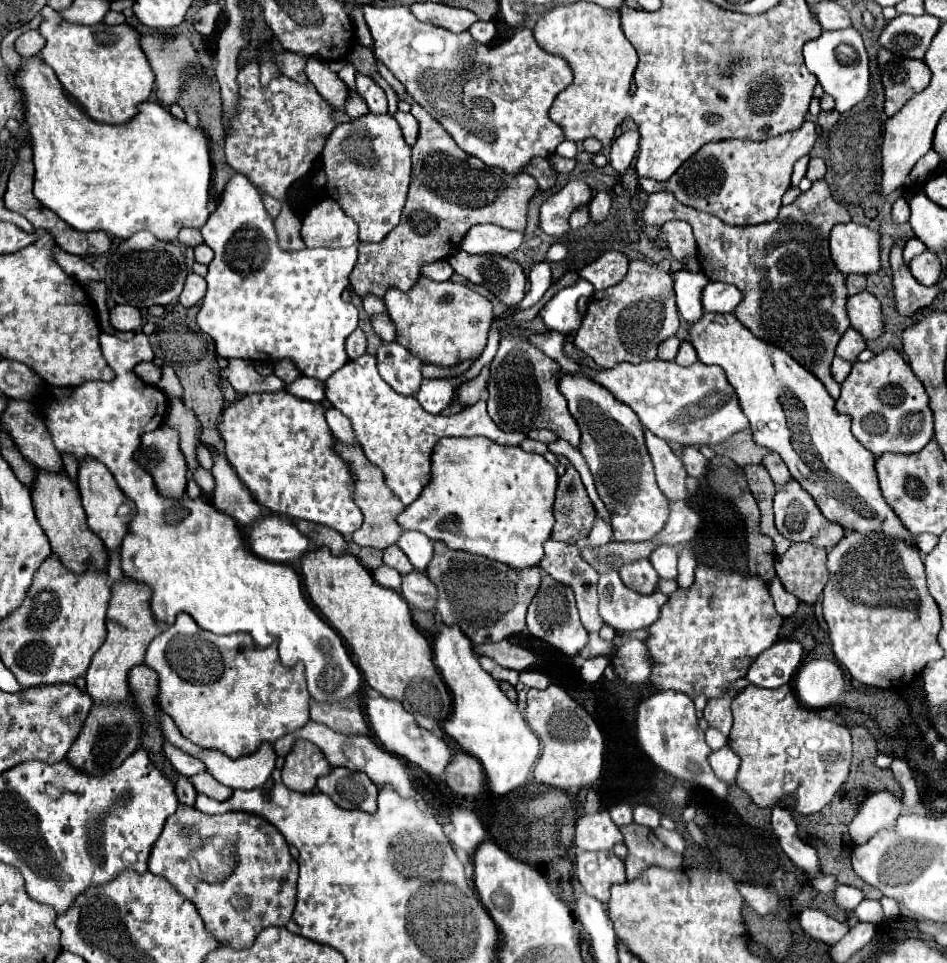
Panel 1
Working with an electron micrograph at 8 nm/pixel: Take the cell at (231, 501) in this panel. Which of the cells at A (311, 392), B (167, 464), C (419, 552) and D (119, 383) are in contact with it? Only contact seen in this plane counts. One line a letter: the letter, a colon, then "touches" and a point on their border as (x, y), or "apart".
A: apart
B: apart
C: apart
D: touches (225, 513)

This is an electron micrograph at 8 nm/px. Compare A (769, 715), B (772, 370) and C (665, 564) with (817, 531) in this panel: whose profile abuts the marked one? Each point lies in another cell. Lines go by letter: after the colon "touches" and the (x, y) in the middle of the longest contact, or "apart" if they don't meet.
A: apart
B: touches (817, 505)
C: apart

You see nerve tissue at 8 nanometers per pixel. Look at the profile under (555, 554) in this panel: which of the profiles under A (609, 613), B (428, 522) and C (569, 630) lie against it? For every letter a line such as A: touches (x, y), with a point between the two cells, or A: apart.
A: touches (598, 612)
B: touches (543, 549)
C: touches (573, 596)

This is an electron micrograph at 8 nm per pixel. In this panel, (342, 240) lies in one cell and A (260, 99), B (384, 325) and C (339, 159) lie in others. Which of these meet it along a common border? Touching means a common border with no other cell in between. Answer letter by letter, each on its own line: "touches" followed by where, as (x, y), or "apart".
A: touches (299, 232)
B: apart
C: touches (345, 214)

